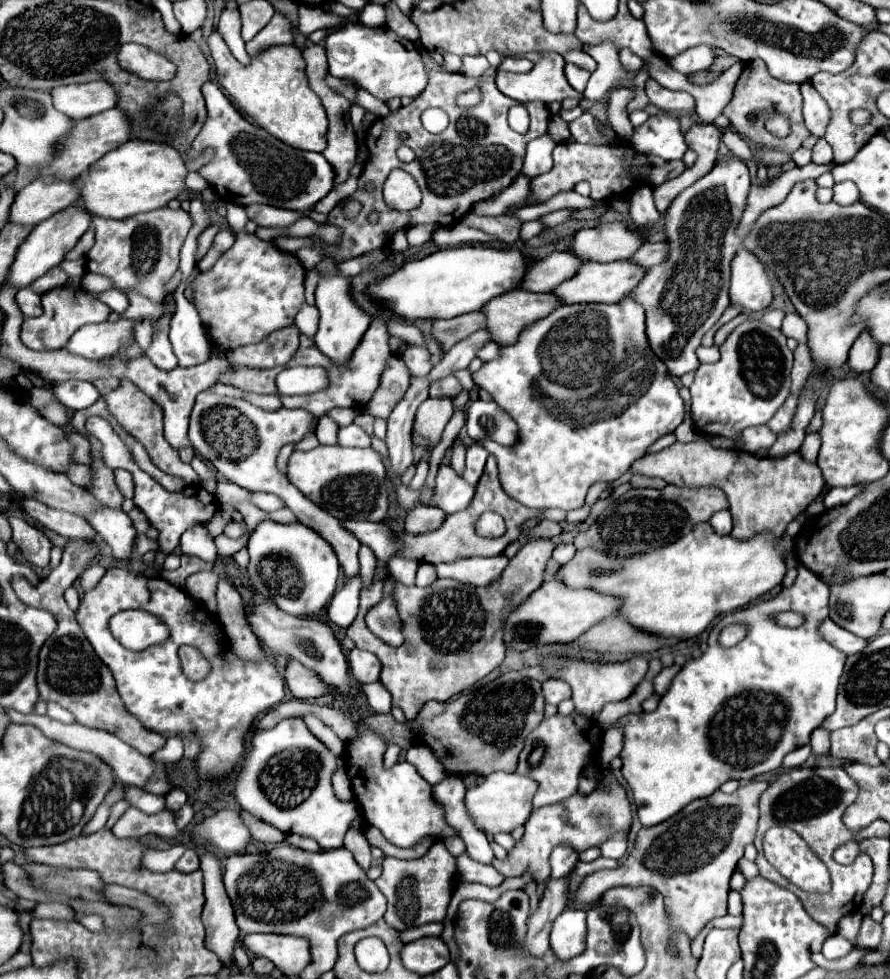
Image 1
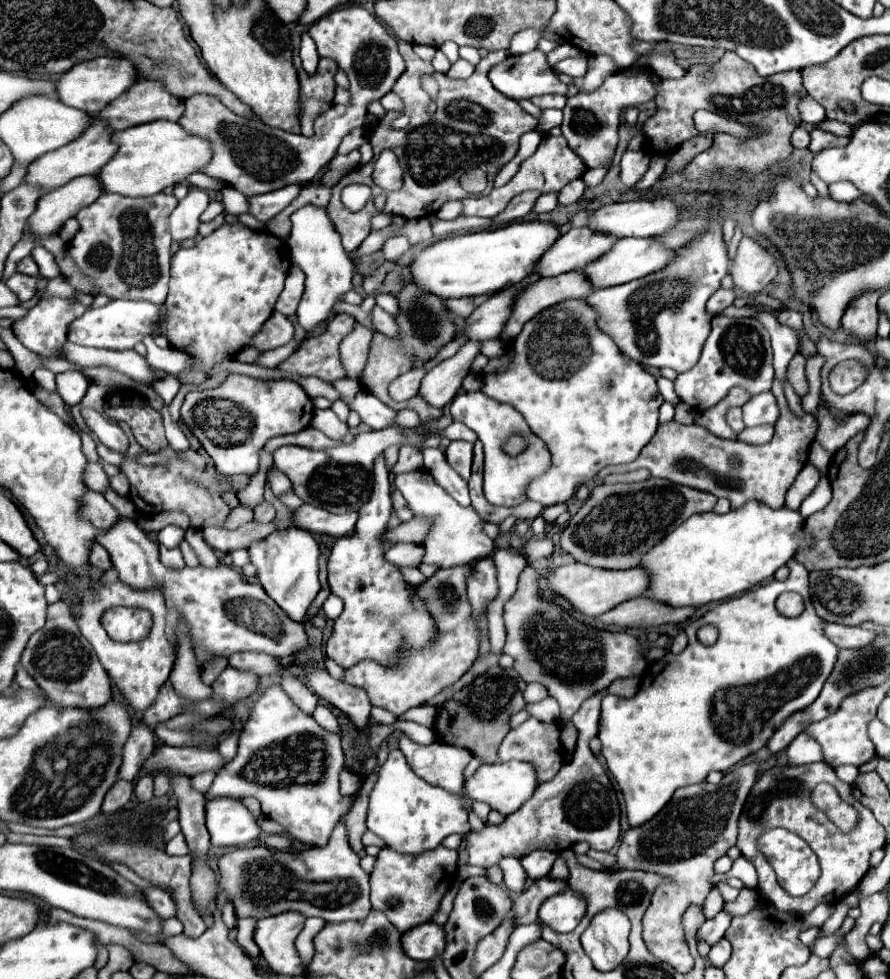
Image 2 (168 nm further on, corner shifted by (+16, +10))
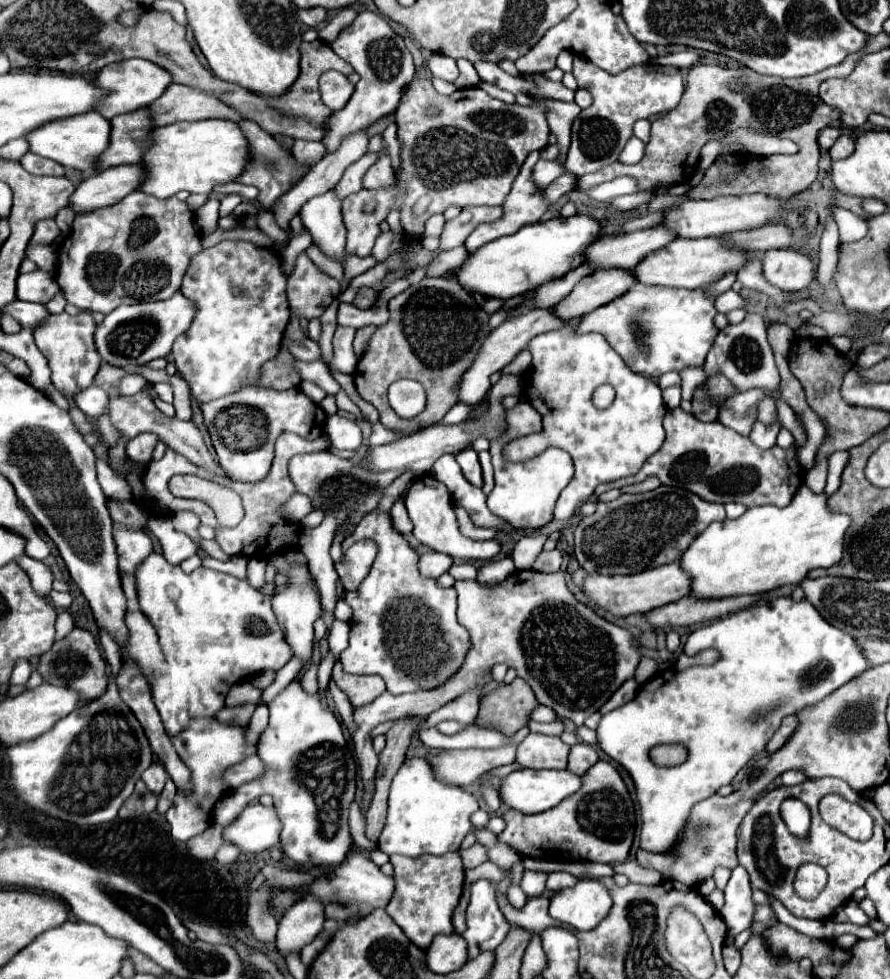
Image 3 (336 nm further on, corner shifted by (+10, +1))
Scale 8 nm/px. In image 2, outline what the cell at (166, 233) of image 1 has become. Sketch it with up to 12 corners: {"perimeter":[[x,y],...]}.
{"perimeter":[[104,193],[68,253],[110,299],[162,305],[178,199]]}

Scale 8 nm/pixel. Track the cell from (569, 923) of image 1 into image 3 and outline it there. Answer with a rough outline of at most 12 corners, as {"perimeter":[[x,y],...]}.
{"perimeter":[[578,880],[550,900],[550,916],[598,926],[612,908],[600,880]]}

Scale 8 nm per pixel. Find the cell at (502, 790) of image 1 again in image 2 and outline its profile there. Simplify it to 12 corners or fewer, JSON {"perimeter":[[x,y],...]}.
{"perimeter":[[522,761],[480,765],[464,781],[474,801],[510,815],[536,789]]}

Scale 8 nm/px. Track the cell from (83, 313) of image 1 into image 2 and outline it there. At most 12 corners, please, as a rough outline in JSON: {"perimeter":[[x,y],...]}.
{"perimeter":[[40,297],[14,321],[14,335],[52,357],[70,321],[86,311],[74,297]]}

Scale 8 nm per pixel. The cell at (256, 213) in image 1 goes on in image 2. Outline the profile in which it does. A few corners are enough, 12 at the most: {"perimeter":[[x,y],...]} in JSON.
{"perimeter":[[300,185],[250,197],[250,215],[270,221],[300,193]]}

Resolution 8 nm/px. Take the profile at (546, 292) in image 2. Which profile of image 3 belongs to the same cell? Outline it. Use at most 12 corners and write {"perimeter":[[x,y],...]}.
{"perimeter":[[598,270],[554,306],[562,318],[588,314],[626,294],[632,270]]}

